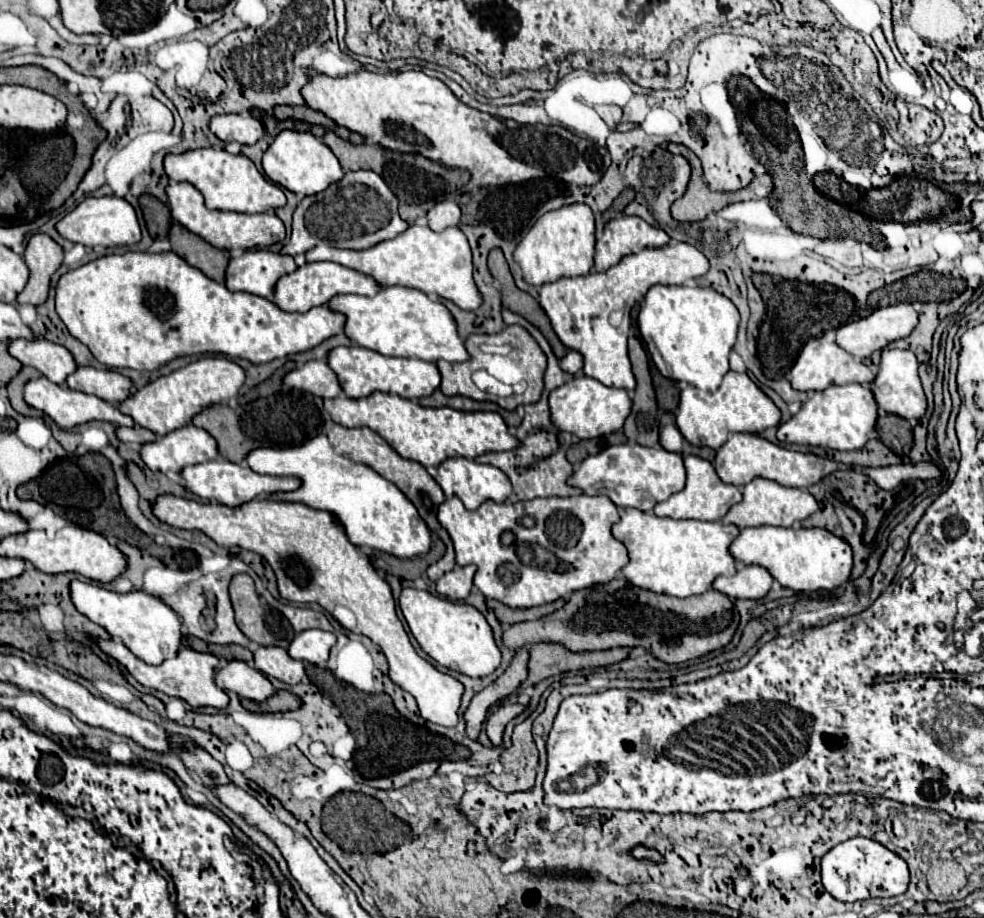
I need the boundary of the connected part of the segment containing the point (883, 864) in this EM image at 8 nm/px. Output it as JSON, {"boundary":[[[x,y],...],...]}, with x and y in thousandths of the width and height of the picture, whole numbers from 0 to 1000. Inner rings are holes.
{"boundary":[[[864,913],[848,922],[835,935],[835,963],[837,967],[856,983],[870,983],[878,978],[904,978],[919,974],[925,961],[923,941],[900,922],[884,913]]]}

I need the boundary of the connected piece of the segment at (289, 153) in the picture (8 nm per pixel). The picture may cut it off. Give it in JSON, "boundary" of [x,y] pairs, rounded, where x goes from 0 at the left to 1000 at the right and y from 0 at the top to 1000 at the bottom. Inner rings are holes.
{"boundary":[[[287,142],[278,155],[272,159],[268,172],[266,172],[266,181],[270,192],[297,207],[303,214],[315,214],[315,211],[323,211],[327,207],[331,207],[331,203],[335,203],[335,198],[341,198],[343,194],[350,192],[343,172],[337,168],[337,163],[323,150],[319,150],[315,144],[299,144],[299,142]]]}

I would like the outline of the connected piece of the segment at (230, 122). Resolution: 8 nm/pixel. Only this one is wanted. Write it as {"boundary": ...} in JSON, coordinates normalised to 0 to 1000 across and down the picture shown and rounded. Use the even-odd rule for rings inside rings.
{"boundary":[[[246,124],[217,126],[213,131],[213,142],[228,155],[240,153],[244,157],[260,157],[268,148],[268,137],[260,129]]]}

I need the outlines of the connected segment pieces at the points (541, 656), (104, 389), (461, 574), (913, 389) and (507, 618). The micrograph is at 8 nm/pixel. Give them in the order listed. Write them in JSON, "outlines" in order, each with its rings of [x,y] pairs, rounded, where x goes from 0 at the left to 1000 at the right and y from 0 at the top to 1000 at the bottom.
{"outlines":[[[[543,702],[539,708],[537,721],[537,741],[535,747],[545,747],[549,741],[591,728],[610,728],[618,723],[626,723],[638,717],[642,706],[630,704],[610,710],[579,710],[571,702]]],[[[79,401],[75,407],[69,410],[67,418],[73,423],[73,425],[79,425],[79,427],[85,427],[85,429],[93,429],[93,431],[100,431],[108,438],[126,438],[136,418],[132,412],[124,410],[122,405],[118,403],[98,403],[98,401]]],[[[463,617],[459,623],[451,625],[443,634],[445,647],[449,647],[457,654],[472,654],[480,643],[482,623],[484,623],[484,617]]],[[[896,381],[894,405],[888,414],[888,431],[896,447],[904,451],[913,451],[921,458],[935,458],[941,451],[943,438],[937,425],[937,416],[933,410],[933,392],[925,381]]],[[[496,654],[496,660],[502,662],[506,675],[512,680],[512,682],[518,682],[518,680],[526,680],[526,678],[535,678],[535,675],[547,675],[551,671],[557,671],[561,669],[563,664],[571,662],[575,658],[575,654],[565,654],[565,656],[559,656],[559,658],[551,658],[551,660],[545,660],[545,662],[518,662],[506,654]]]]}

